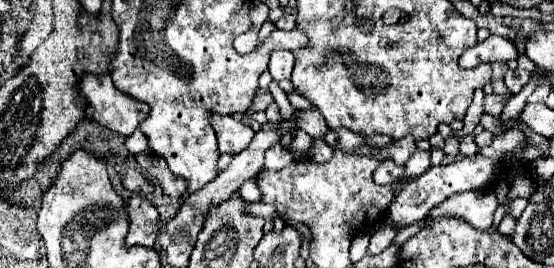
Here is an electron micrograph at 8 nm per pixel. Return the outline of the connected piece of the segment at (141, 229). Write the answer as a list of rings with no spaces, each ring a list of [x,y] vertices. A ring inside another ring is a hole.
[[[133,194],[129,200],[129,232],[125,242],[129,246],[155,246],[155,238],[159,232],[159,212],[157,208],[141,194]]]

